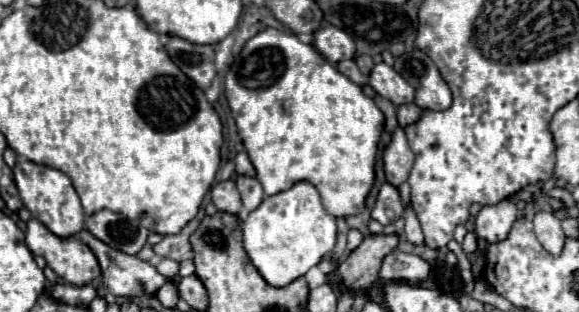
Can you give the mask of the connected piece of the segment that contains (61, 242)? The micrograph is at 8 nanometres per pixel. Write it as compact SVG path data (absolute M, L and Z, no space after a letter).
M31 217L27 221L27 231L25 231L25 243L31 249L33 255L39 255L47 261L47 265L65 281L71 285L87 285L91 283L95 277L101 275L97 257L93 255L93 251L79 239L79 237L69 237L69 239L61 239L57 235L53 235L41 221L37 221L35 217Z

